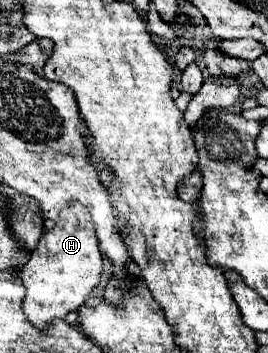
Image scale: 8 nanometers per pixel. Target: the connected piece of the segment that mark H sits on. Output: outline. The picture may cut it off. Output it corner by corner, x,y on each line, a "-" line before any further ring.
82,205
64,209
56,227
42,235
38,249
30,253
30,259
18,275
26,287
22,309
34,327
48,329
56,319
64,319
70,311
78,311
102,277
102,255
90,213
86,213

